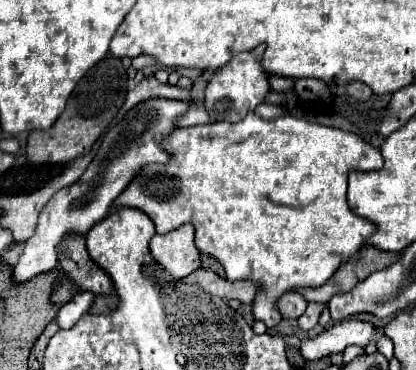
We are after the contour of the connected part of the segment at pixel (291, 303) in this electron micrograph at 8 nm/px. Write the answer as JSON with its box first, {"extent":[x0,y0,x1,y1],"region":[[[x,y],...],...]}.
{"extent":[276,291,308,319],"region":[[[292,291],[292,293],[284,293],[284,297],[280,297],[276,307],[284,319],[298,319],[306,311],[306,305],[308,301],[304,299],[304,295],[300,295],[298,291]]]}

